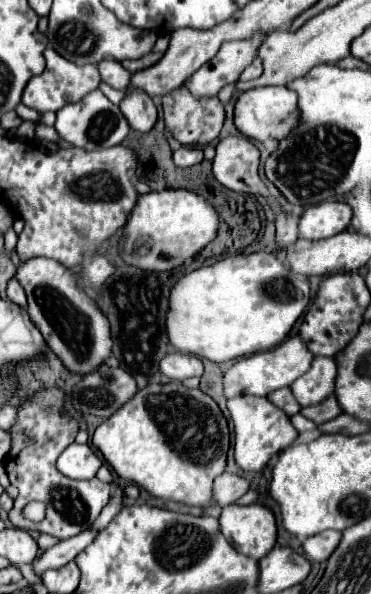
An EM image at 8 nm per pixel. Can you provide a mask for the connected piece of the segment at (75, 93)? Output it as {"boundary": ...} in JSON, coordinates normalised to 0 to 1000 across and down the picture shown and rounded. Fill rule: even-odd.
{"boundary":[[[124,81],[119,94],[124,94],[124,118],[108,128],[92,128],[75,138],[75,145],[65,148],[65,158],[59,158],[65,178],[81,178],[113,192],[119,189],[156,189],[167,178],[194,175],[194,172],[216,172],[237,155],[264,148],[270,125],[264,125],[264,114],[253,108],[205,111],[199,104],[183,104],[178,98],[167,98],[140,81]]]}

